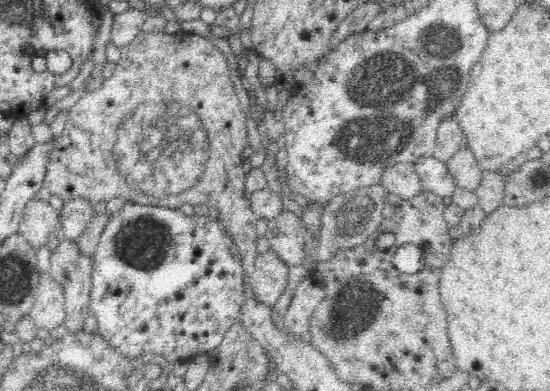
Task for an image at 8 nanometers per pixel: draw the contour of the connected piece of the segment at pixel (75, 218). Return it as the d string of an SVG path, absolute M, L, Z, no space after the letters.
M75 198L75 200L63 202L59 226L63 229L65 238L75 241L83 234L88 222L94 215L92 204L93 202L84 198Z

